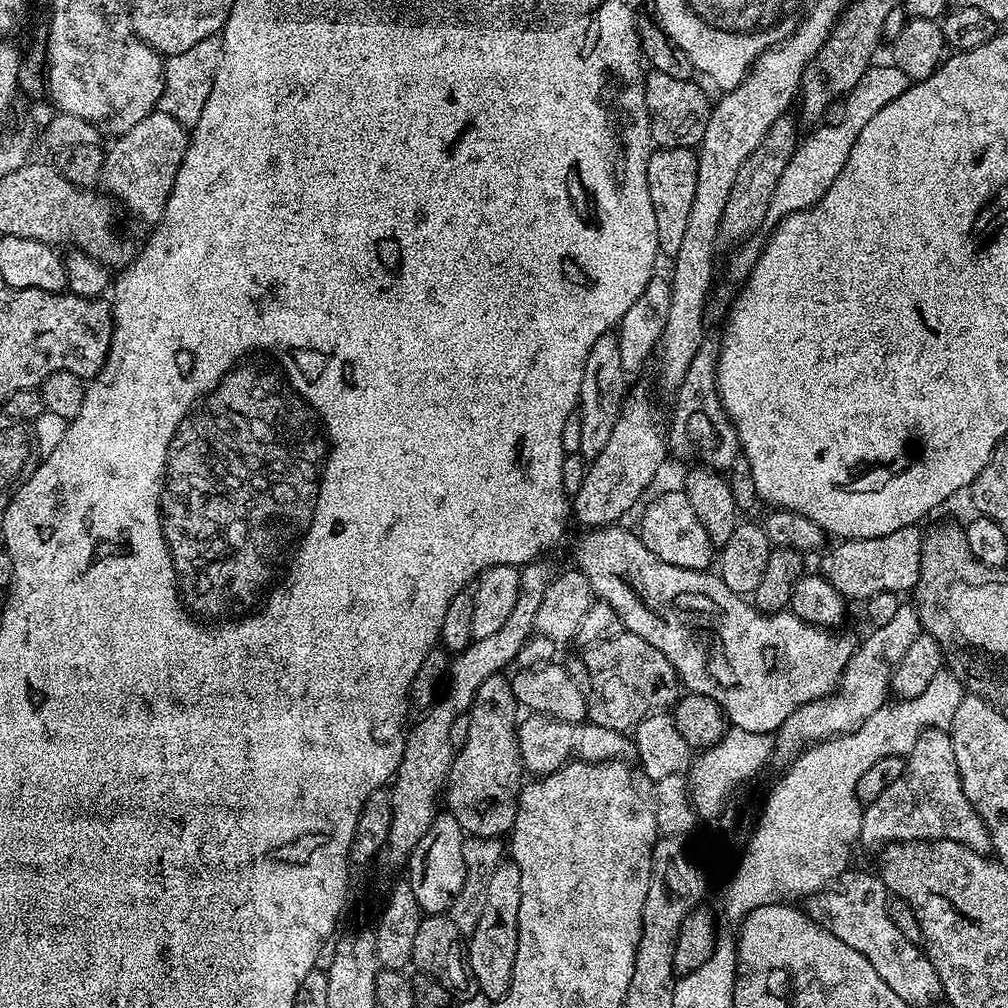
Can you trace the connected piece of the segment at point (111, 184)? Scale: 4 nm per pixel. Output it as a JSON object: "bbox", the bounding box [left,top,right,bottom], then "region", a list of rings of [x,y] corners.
{"bbox":[102,111,189,226],"region":[[[154,111],[146,114],[138,126],[130,126],[126,134],[115,137],[112,145],[104,152],[104,174],[102,188],[113,201],[125,204],[142,223],[155,226],[166,210],[166,202],[174,190],[174,178],[178,178],[178,166],[182,166],[182,158],[188,149],[189,129],[183,128],[178,121],[170,118],[170,114]]]}

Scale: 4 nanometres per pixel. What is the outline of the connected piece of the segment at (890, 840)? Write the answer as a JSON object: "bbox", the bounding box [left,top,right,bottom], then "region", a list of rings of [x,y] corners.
{"bbox":[859,728,991,853],"region":[[[925,728],[924,733],[911,741],[906,757],[904,773],[893,782],[879,798],[874,798],[863,809],[859,843],[868,848],[883,849],[889,844],[900,844],[903,840],[953,840],[970,846],[975,852],[989,853],[991,840],[984,819],[976,813],[974,806],[962,790],[960,775],[954,762],[951,735],[944,728]]]}

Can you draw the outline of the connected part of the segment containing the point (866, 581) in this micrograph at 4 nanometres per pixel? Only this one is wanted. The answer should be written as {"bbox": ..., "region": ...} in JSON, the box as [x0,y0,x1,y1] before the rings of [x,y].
{"bbox":[819,526,924,602],"region":[[[913,526],[894,530],[894,534],[882,534],[878,538],[840,540],[833,543],[836,545],[832,549],[829,547],[819,557],[819,575],[826,577],[830,586],[834,586],[834,590],[841,592],[849,601],[864,602],[869,596],[879,592],[911,593],[920,581],[920,555],[924,545],[924,536],[920,530]]]}

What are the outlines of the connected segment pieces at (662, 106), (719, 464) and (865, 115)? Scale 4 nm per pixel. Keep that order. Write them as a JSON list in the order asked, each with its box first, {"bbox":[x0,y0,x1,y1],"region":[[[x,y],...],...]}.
[{"bbox":[644,71,712,149],"region":[[[649,71],[644,78],[646,110],[652,127],[652,142],[656,148],[695,149],[706,134],[706,122],[712,113],[708,96],[696,85],[695,79],[683,80],[671,74]]]},{"bbox":[666,338,741,473],"region":[[[706,338],[694,354],[694,362],[686,369],[682,382],[674,390],[676,405],[672,408],[672,425],[666,428],[668,451],[680,460],[699,462],[713,472],[727,473],[736,460],[741,459],[740,439],[736,427],[726,414],[716,389],[716,363],[720,357],[720,345],[715,339]]]},{"bbox":[764,62,910,230],"region":[[[891,62],[880,63],[873,63],[872,67],[866,70],[866,74],[862,74],[858,86],[854,86],[854,90],[848,93],[844,100],[842,122],[813,127],[809,131],[813,132],[809,136],[807,133],[797,143],[794,158],[786,162],[786,170],[782,170],[782,178],[778,178],[774,186],[774,198],[770,198],[770,210],[766,210],[764,219],[765,229],[771,230],[790,214],[801,212],[817,204],[822,194],[830,190],[834,178],[842,174],[846,166],[846,158],[850,158],[850,150],[854,150],[854,142],[858,134],[862,134],[862,126],[866,126],[866,122],[870,122],[870,118],[874,118],[874,114],[878,114],[878,110],[882,110],[886,102],[894,102],[898,94],[908,89],[910,81],[901,68],[897,68]]]}]

